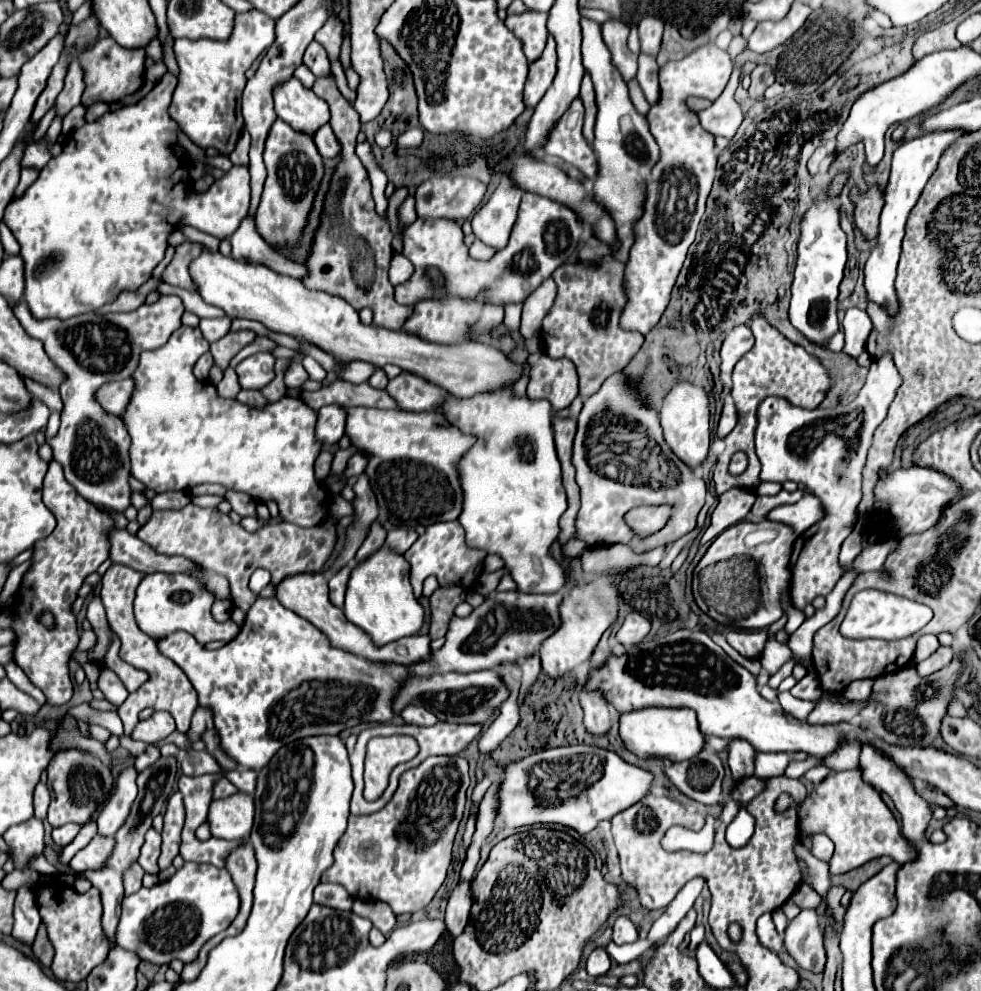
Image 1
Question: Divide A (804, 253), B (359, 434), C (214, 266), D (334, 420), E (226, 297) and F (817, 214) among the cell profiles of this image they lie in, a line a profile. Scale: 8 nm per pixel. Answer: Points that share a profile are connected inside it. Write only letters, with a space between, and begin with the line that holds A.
A F
B
C E
D

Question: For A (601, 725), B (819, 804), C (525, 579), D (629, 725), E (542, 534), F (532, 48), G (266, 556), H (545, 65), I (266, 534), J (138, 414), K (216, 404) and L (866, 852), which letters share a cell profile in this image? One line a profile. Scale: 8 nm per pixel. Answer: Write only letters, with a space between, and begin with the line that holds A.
A
B L
C E
D
F
G I
H
J K

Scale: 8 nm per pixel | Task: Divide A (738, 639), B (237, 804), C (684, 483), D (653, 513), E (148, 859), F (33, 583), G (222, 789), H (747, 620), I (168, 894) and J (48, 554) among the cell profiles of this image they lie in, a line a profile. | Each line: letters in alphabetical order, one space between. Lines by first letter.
A
B
C
D
E
F J
G
H
I

